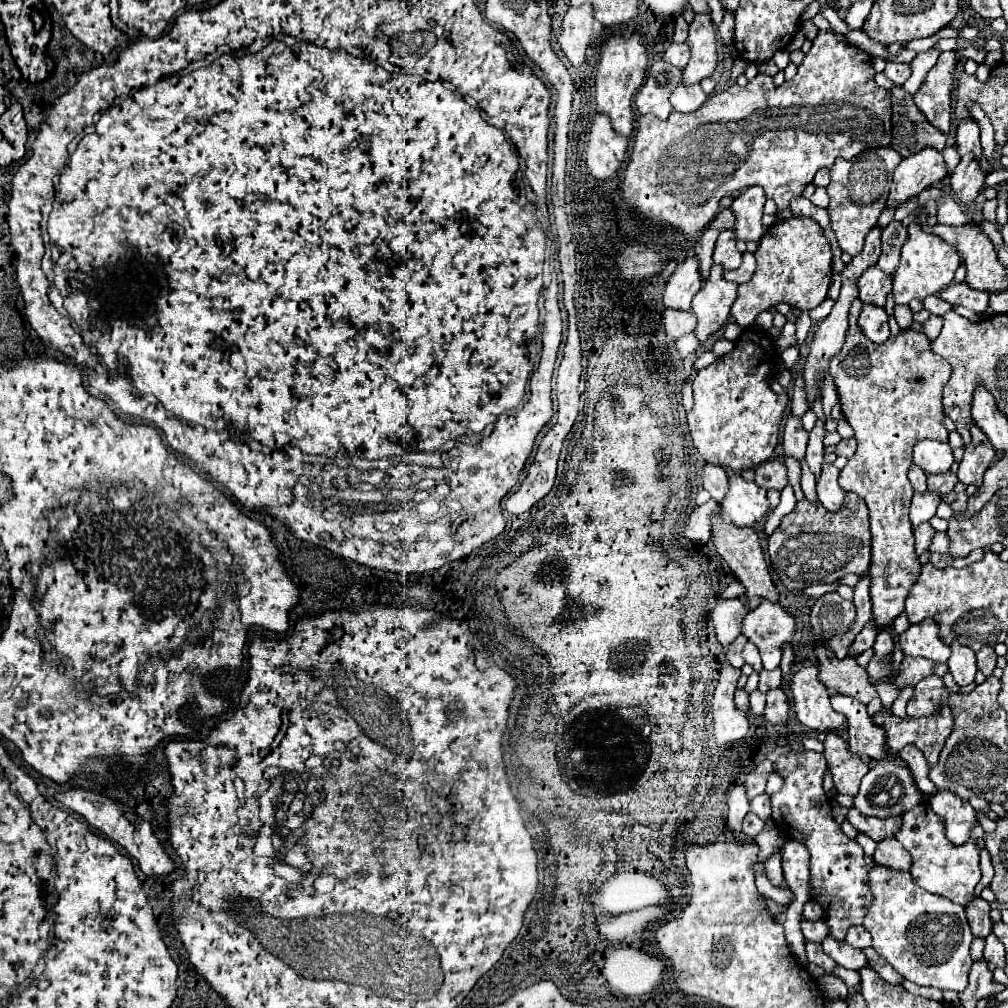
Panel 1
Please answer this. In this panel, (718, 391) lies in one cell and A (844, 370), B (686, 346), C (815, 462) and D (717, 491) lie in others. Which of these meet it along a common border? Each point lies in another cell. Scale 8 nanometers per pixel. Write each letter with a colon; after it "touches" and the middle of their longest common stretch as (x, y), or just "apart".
A: apart
B: apart
C: apart
D: touches (718, 465)

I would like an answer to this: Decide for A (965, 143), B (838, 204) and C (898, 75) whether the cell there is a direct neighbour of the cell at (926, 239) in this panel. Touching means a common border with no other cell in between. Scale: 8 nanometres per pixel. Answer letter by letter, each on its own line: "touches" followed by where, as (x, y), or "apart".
A: apart
B: apart
C: apart

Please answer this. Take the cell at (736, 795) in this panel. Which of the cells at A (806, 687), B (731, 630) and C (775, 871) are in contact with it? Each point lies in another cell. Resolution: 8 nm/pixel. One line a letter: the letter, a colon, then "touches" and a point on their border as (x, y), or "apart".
A: apart
B: apart
C: apart

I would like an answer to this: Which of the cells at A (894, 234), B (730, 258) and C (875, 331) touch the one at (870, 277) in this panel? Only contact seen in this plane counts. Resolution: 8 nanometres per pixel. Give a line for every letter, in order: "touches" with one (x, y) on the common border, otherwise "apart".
A: touches (883, 272)
B: apart
C: touches (872, 306)

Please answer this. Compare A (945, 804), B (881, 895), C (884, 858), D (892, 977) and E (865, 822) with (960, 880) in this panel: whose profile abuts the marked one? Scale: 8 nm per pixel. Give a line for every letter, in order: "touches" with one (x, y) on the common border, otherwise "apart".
A: touches (943, 827)
B: touches (934, 893)
C: touches (906, 851)
D: apart
E: touches (899, 826)

